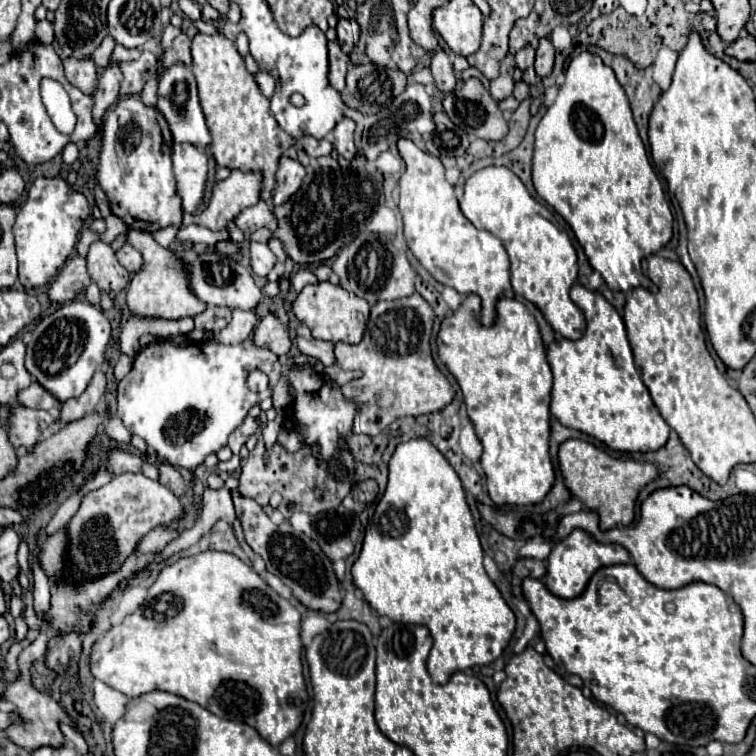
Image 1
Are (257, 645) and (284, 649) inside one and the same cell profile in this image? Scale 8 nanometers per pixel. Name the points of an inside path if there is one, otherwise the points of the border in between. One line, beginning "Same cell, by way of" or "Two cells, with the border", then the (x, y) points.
Same cell, by way of (276, 646)

